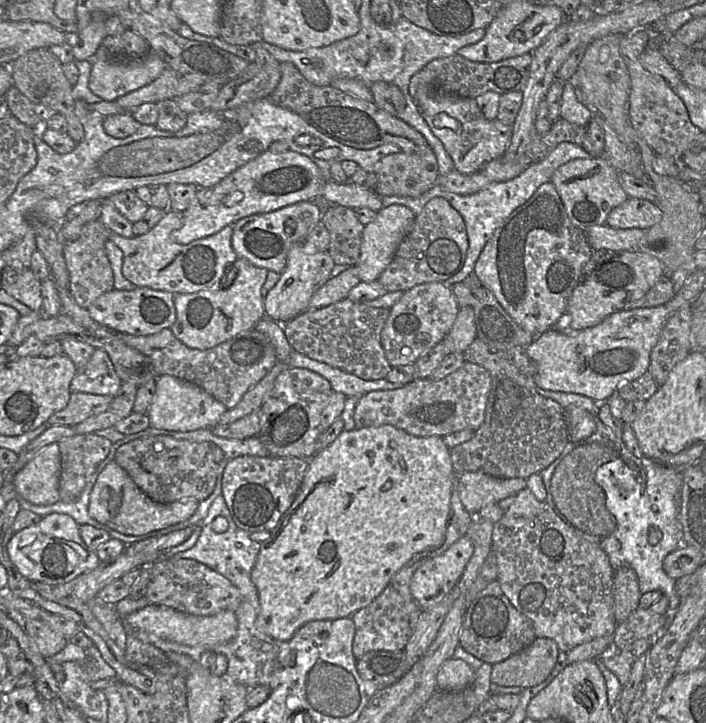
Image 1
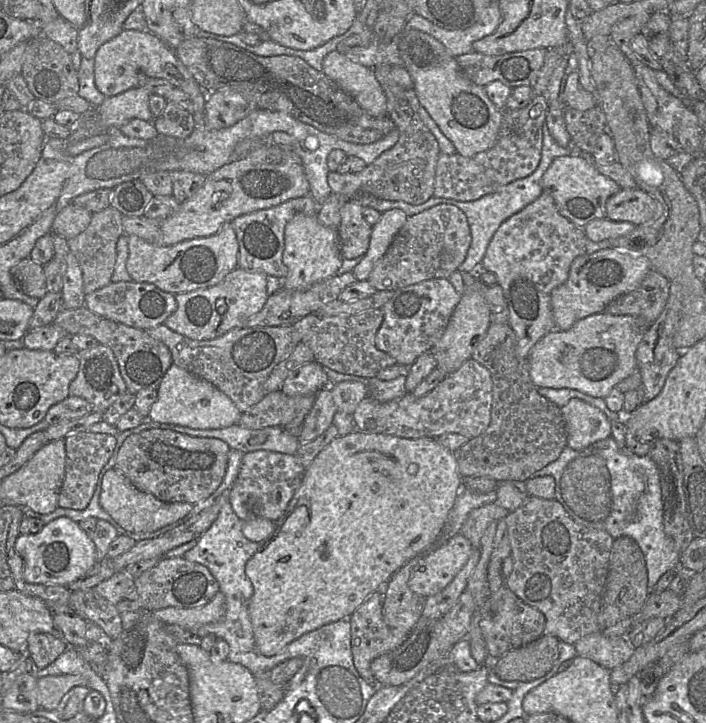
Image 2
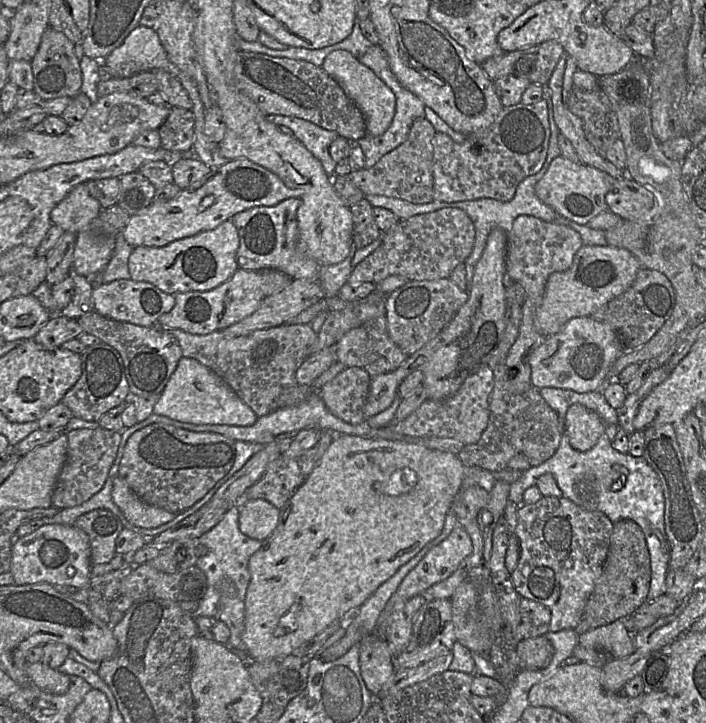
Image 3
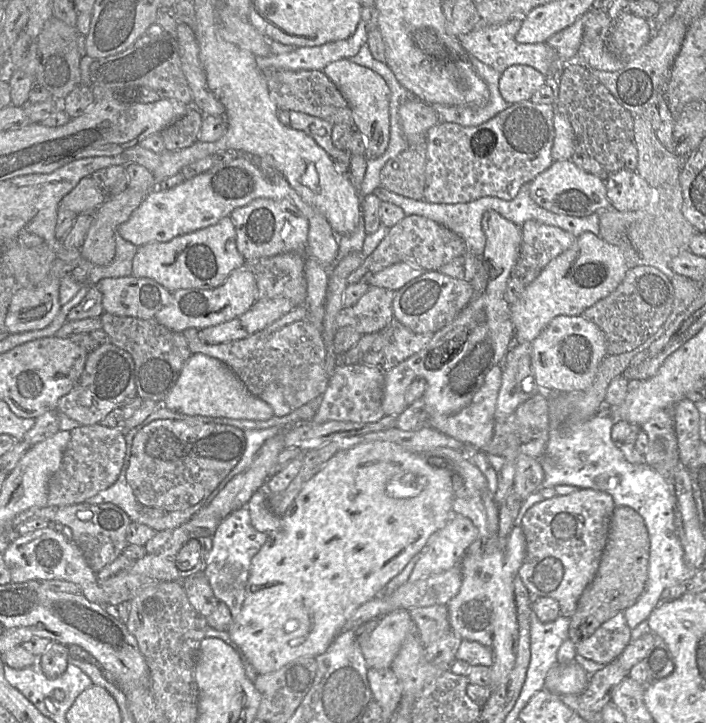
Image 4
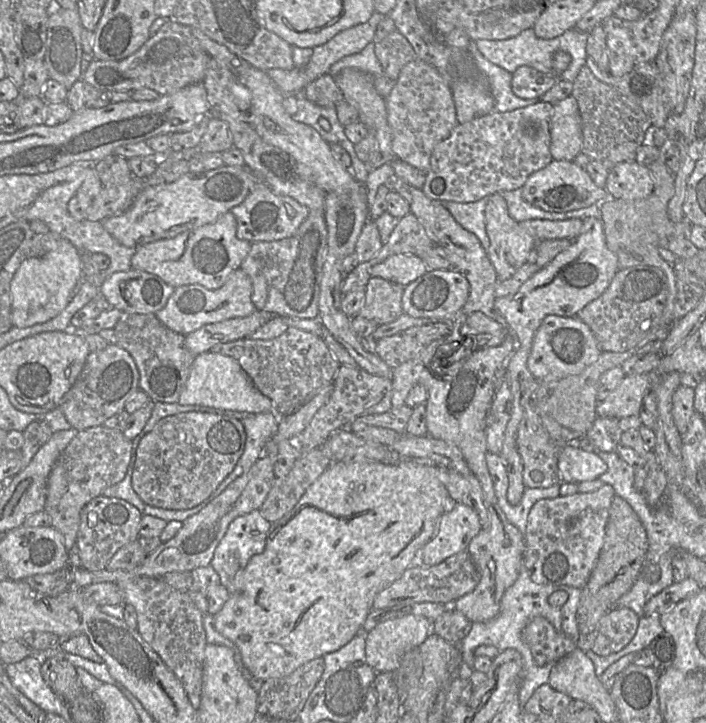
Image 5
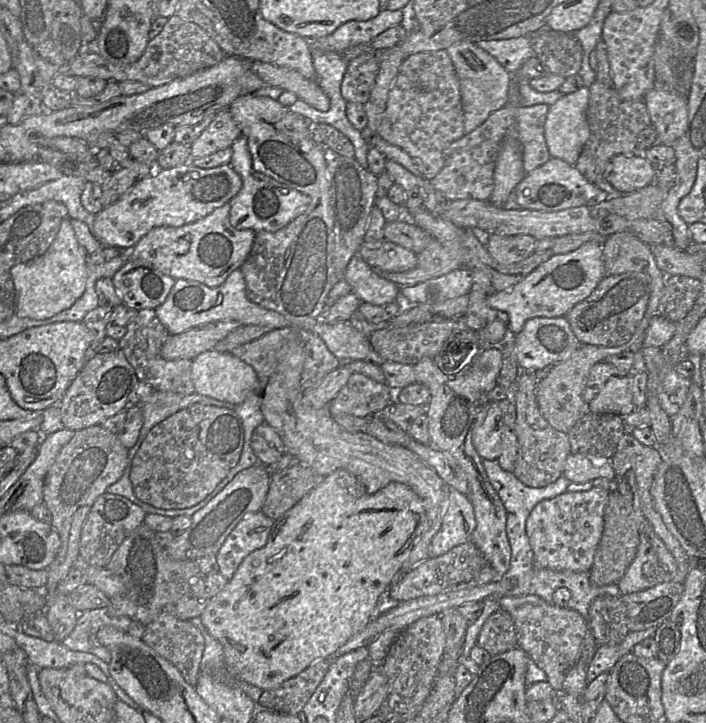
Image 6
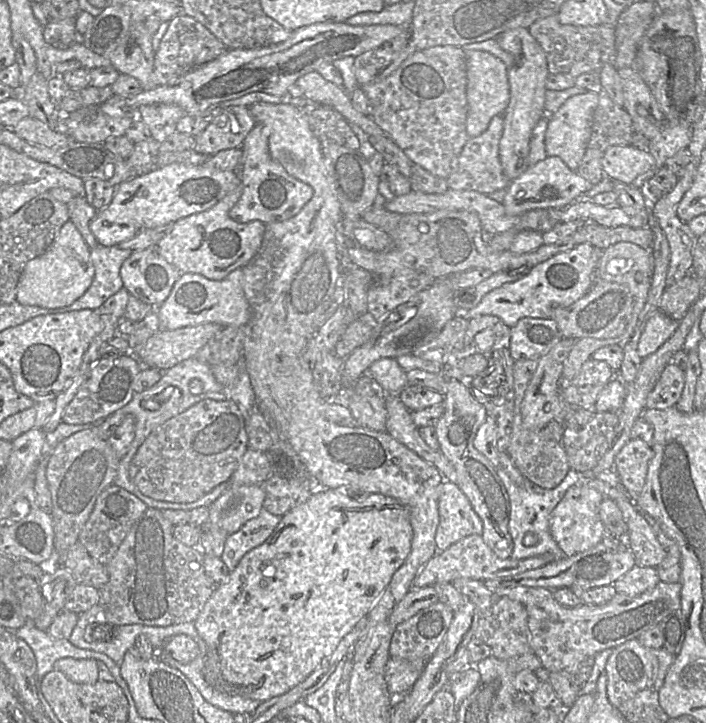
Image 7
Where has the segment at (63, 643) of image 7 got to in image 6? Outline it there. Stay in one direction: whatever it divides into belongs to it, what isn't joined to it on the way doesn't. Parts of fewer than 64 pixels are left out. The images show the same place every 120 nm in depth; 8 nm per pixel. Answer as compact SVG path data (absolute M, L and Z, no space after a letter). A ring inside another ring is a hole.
M8 628L15 639L17 646L22 648L28 657L30 664L38 669L42 668L69 668L74 664L92 663L98 666L107 677L107 683L116 693L109 676L109 664L97 656L80 651L73 651L65 647L59 641L47 642L40 638L24 634L19 628Z

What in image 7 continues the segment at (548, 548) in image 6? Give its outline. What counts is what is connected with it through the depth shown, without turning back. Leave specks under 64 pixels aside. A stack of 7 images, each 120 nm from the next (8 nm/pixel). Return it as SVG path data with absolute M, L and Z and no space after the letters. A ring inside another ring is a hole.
M583 481L571 486L550 516L550 532L564 556L584 552L606 537L606 529L599 517L599 506L605 496L588 487Z

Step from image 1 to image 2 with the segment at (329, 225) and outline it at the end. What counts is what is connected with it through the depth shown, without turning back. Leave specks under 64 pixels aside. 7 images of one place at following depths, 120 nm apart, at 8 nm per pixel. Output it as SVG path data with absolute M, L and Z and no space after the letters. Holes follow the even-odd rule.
M347 200L340 209L339 245L344 259L363 257L368 251L372 227L363 217L363 206Z

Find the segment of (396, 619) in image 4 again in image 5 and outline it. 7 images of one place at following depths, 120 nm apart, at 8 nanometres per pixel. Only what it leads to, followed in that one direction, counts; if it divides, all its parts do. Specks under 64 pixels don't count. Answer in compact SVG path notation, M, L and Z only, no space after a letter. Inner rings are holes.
M423 616L386 620L365 635L366 661L377 673L394 672L402 657L431 633L432 622Z

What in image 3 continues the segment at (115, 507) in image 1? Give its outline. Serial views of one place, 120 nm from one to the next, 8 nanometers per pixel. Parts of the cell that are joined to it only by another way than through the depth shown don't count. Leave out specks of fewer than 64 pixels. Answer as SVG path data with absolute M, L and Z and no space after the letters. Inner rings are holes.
M120 476L113 480L111 495L113 502L121 509L124 516L131 523L142 528L159 527L176 516L175 513L141 500Z

